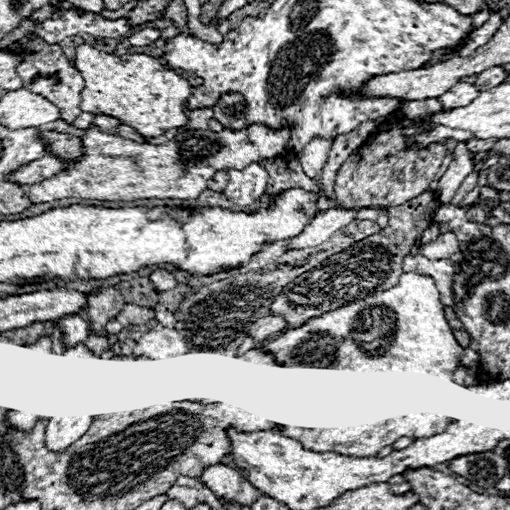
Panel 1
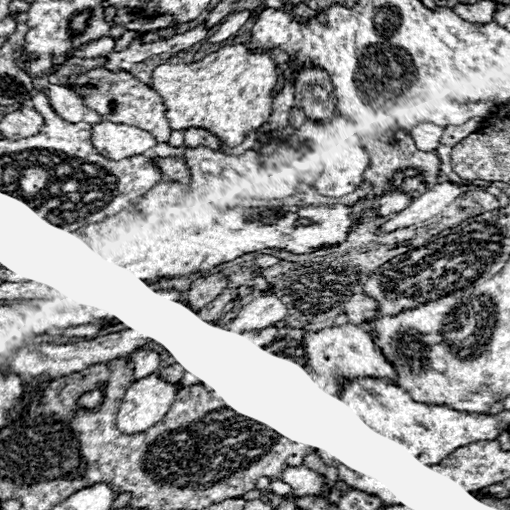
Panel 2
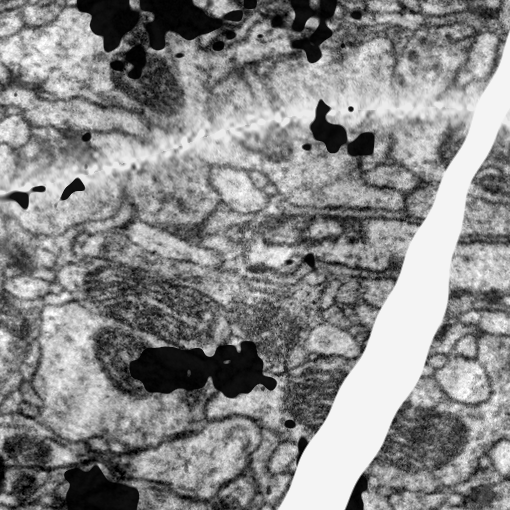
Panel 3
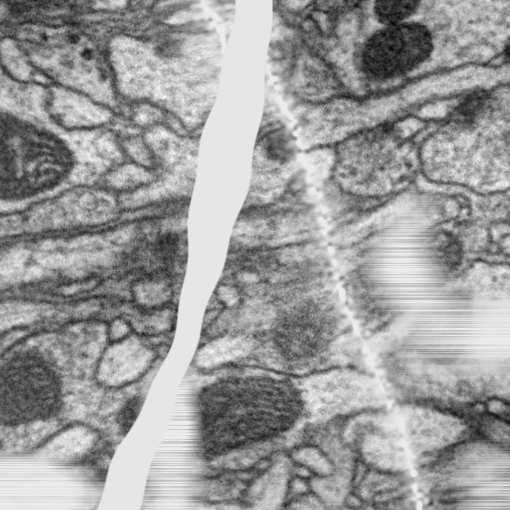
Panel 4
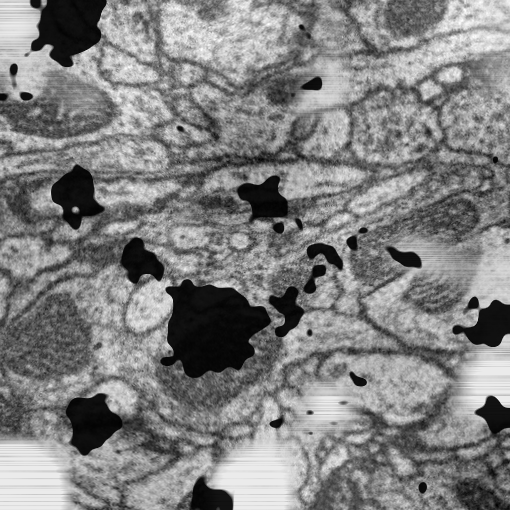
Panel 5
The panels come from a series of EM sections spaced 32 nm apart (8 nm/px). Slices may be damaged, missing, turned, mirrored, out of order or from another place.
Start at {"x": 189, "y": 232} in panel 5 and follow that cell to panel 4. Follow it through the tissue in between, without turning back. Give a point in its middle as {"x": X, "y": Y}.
{"x": 151, "y": 296}

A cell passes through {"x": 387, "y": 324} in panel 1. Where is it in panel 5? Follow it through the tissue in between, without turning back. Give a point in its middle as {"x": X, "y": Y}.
{"x": 494, "y": 293}

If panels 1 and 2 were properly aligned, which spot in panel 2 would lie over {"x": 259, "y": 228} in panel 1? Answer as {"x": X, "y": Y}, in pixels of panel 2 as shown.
{"x": 360, "y": 213}

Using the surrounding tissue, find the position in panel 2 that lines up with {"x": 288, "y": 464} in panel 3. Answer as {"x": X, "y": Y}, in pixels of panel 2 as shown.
{"x": 295, "y": 486}

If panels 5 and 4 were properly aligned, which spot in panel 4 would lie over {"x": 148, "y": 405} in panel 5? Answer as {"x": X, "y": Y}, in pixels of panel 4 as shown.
{"x": 106, "y": 443}

